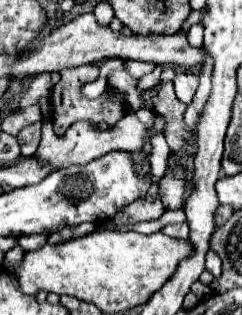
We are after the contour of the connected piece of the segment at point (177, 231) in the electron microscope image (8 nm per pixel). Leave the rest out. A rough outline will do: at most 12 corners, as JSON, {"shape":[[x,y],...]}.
{"shape":[[187,223],[165,225],[161,231],[169,237],[187,239]]}

